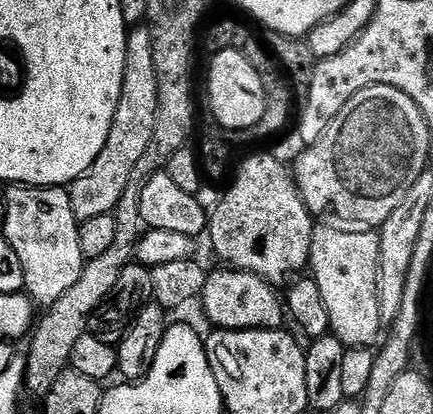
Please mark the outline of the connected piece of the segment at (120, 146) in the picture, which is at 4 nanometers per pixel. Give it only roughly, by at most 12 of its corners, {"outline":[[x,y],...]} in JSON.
{"outline":[[145,29],[128,36],[103,153],[67,187],[79,221],[113,215],[155,131]]}

